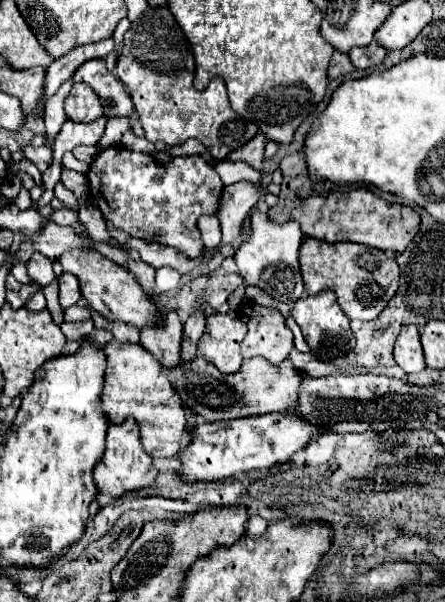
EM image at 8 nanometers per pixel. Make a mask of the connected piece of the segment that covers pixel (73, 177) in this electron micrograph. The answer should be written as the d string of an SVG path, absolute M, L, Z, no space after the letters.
M62 169L62 183L74 193L79 201L87 197L88 181L84 175L70 169Z

